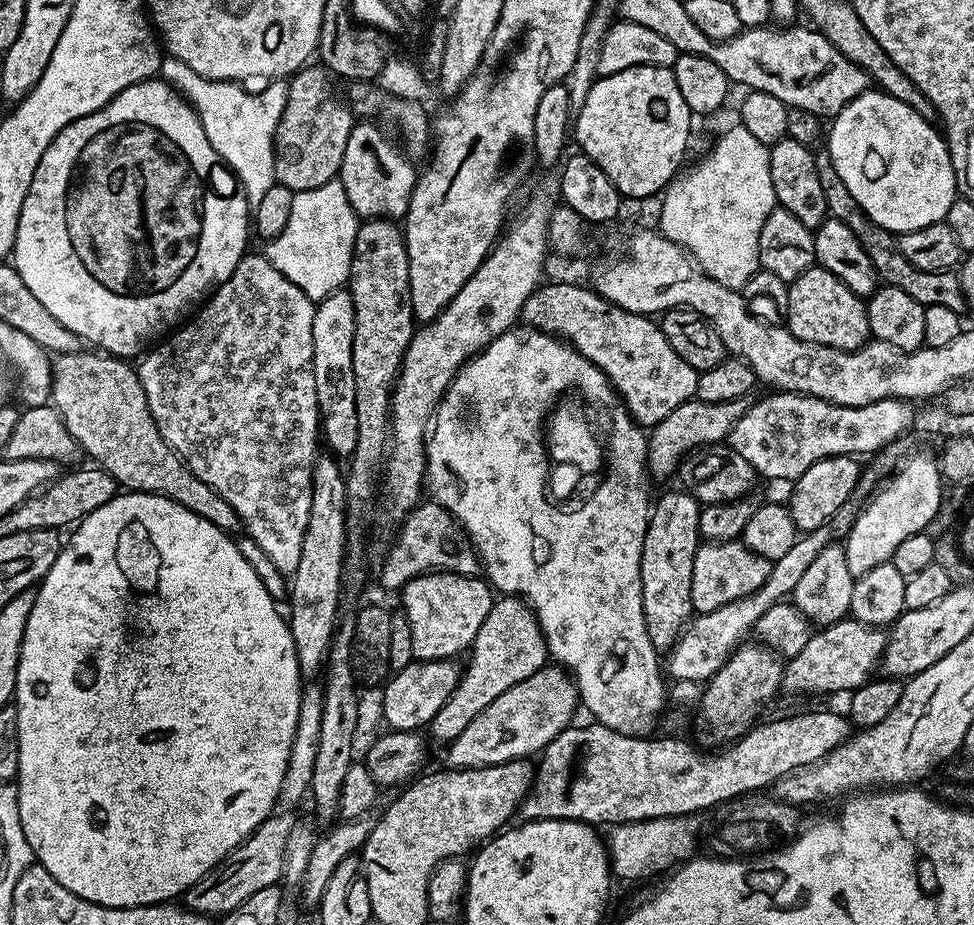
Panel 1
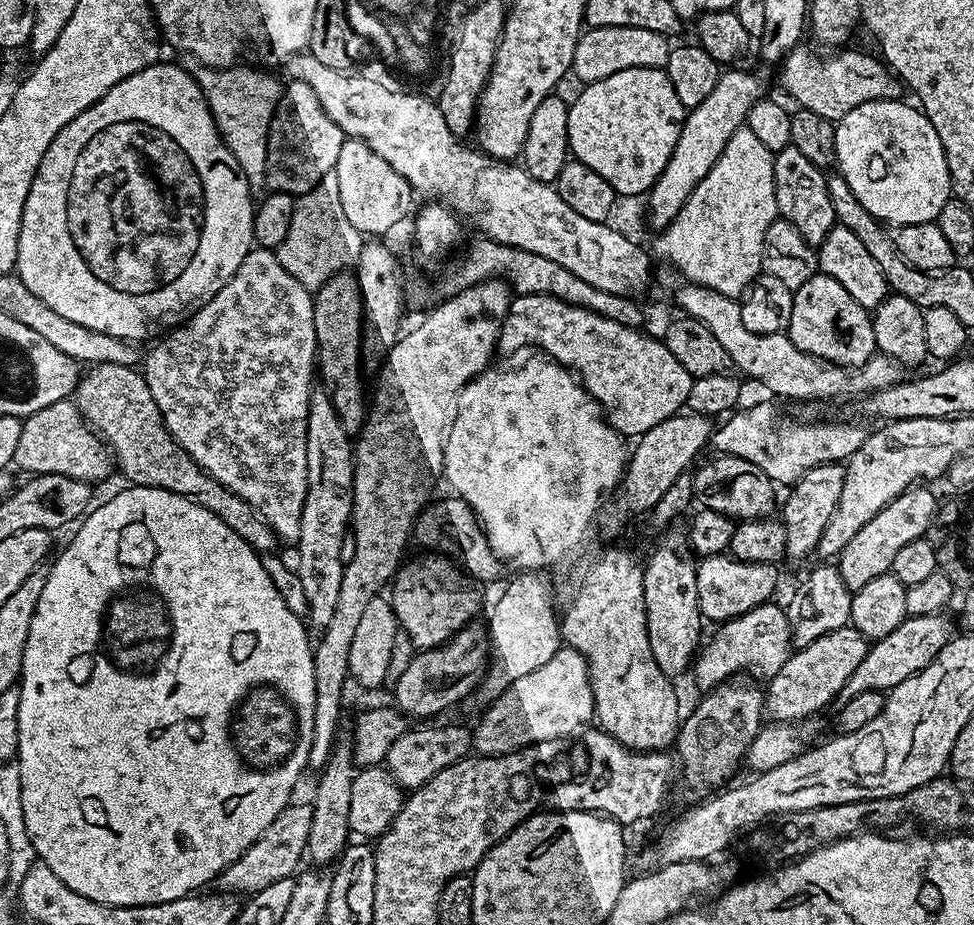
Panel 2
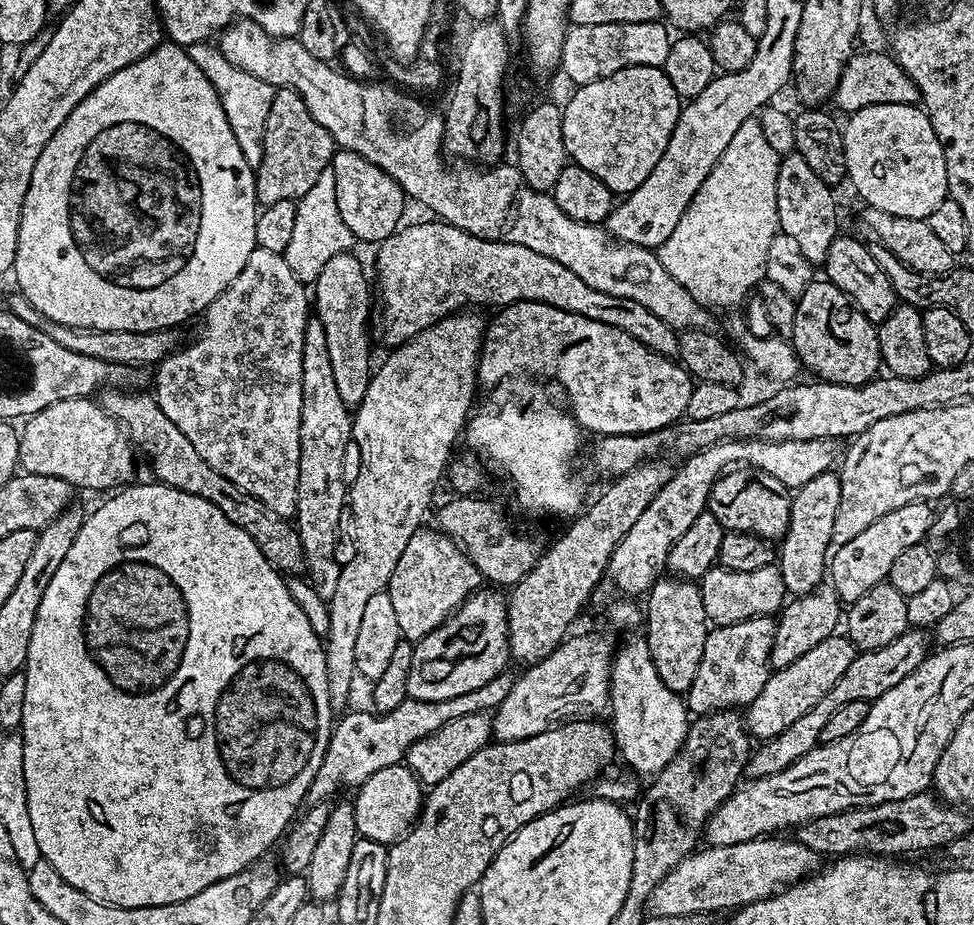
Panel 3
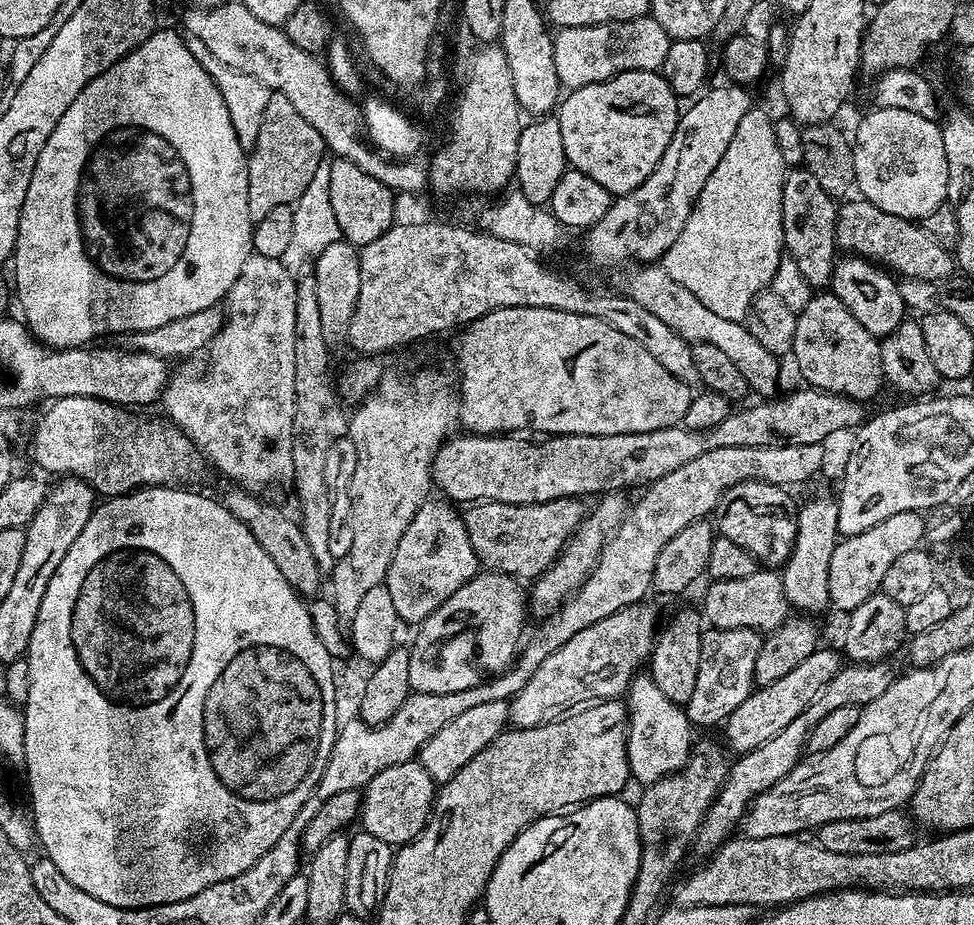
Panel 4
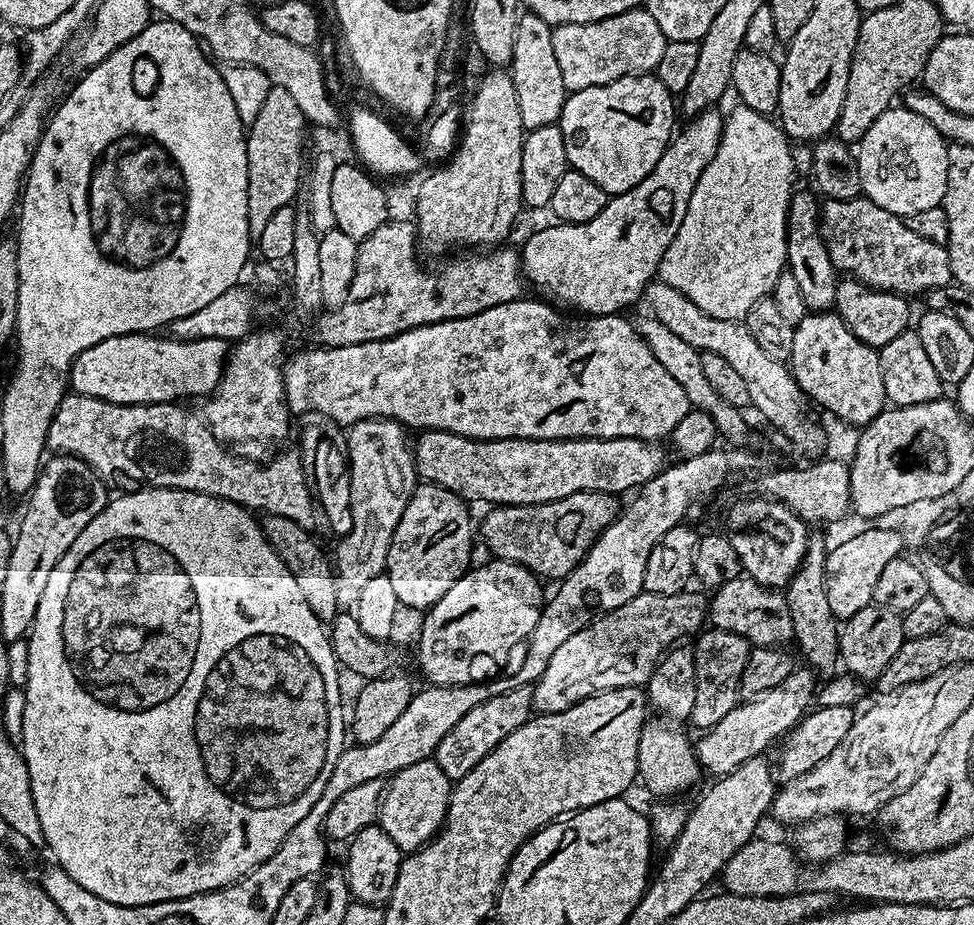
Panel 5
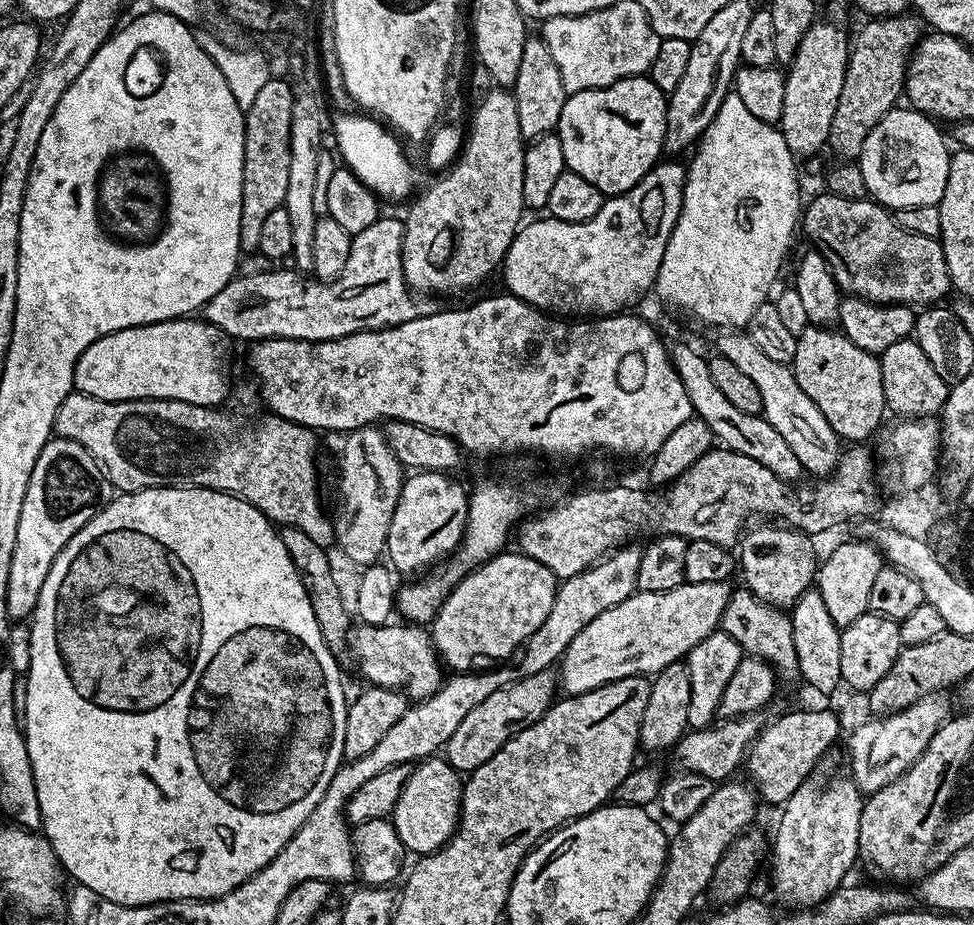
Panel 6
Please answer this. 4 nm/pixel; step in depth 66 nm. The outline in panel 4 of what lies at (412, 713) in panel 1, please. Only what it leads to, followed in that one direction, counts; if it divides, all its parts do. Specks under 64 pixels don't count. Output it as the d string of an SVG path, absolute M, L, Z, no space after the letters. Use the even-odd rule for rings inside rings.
M480 570L477 571L474 578L470 578L470 582L466 582L466 586L454 590L454 594L450 594L450 598L446 598L446 602L442 602L442 606L438 606L438 610L434 610L434 614L427 616L415 629L416 641L410 644L410 686L412 687L412 692L421 692L422 694L454 694L454 690L470 690L470 686L474 682L472 671L488 672L484 674L507 672L522 644L520 631L524 628L524 612L526 616L526 592L525 589L523 592L520 587L522 587L521 581L515 576L508 576L505 572Z

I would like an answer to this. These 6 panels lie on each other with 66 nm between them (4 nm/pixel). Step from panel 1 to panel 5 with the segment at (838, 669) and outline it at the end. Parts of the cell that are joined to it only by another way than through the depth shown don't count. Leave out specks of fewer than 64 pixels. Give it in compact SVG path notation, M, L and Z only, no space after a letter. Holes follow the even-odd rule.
M807 666L797 667L785 678L766 690L766 694L756 696L753 700L738 702L730 714L725 714L719 722L703 733L699 741L695 741L696 758L705 773L713 772L713 777L719 778L730 774L742 762L750 762L750 758L765 755L772 743L791 732L799 720L803 720L806 713L813 707L814 697L818 692L817 673Z

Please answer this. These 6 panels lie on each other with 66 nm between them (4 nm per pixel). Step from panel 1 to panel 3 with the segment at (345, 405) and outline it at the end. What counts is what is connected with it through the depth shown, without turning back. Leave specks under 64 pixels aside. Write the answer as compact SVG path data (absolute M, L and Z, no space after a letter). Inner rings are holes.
M351 251L334 254L334 258L330 258L330 262L326 262L326 266L322 266L322 270L314 282L314 316L315 319L322 322L322 330L326 332L326 350L330 354L330 367L334 374L334 383L338 386L338 394L342 397L342 402L346 402L349 406L355 406L362 402L370 379L368 336L370 337L370 309L374 304L374 296L370 291L369 273L368 276L364 273L359 258L352 255Z

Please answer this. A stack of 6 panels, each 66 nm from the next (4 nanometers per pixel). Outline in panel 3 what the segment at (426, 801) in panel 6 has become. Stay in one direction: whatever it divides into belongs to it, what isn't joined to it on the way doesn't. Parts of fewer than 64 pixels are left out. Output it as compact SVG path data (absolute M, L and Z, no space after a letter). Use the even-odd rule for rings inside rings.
M398 763L374 774L360 784L352 800L357 833L365 840L391 846L399 841L419 819L424 788L405 763Z

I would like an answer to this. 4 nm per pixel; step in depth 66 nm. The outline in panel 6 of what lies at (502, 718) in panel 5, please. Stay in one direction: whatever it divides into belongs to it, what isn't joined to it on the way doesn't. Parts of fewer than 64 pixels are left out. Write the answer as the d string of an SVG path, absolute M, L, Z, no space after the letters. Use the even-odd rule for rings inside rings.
M552 670L522 676L502 690L494 690L494 694L486 698L486 702L478 702L478 706L474 706L474 710L470 710L470 714L462 718L458 730L454 730L454 734L448 739L446 759L450 766L461 774L470 774L478 766L482 766L482 762L494 758L494 754L498 754L500 747L511 736L517 736L526 726L538 722L557 696L558 676Z

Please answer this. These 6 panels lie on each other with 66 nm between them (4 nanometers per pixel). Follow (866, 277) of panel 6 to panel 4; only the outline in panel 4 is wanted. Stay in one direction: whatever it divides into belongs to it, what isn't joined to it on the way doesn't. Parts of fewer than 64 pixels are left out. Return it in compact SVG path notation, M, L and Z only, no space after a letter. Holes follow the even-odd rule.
M863 198L849 199L849 204L841 203L836 217L836 247L841 253L863 256L872 263L883 266L889 273L910 280L945 280L953 275L954 256L947 248L943 248L936 239L915 220L907 220L894 214L886 214L878 206Z

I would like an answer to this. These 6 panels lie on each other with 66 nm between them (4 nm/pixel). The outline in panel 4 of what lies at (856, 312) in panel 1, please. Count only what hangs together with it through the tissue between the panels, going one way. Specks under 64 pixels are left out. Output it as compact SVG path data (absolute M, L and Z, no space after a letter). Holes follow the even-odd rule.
M828 290L813 295L812 300L806 302L806 310L797 315L790 356L796 359L796 368L805 380L803 383L823 392L868 402L886 384L880 340L870 334L870 330L865 330L854 314L850 314L850 310L846 310L846 306L842 306L842 302L838 302L838 298Z

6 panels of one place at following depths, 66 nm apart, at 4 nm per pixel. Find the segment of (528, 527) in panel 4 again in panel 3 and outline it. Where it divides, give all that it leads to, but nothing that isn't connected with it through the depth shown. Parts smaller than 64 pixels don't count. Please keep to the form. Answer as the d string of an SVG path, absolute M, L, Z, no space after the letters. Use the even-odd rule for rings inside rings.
M460 494L437 507L435 527L447 534L474 562L481 577L489 585L515 586L536 564L542 555L542 544L532 536L523 536L488 500L476 500L475 495Z

